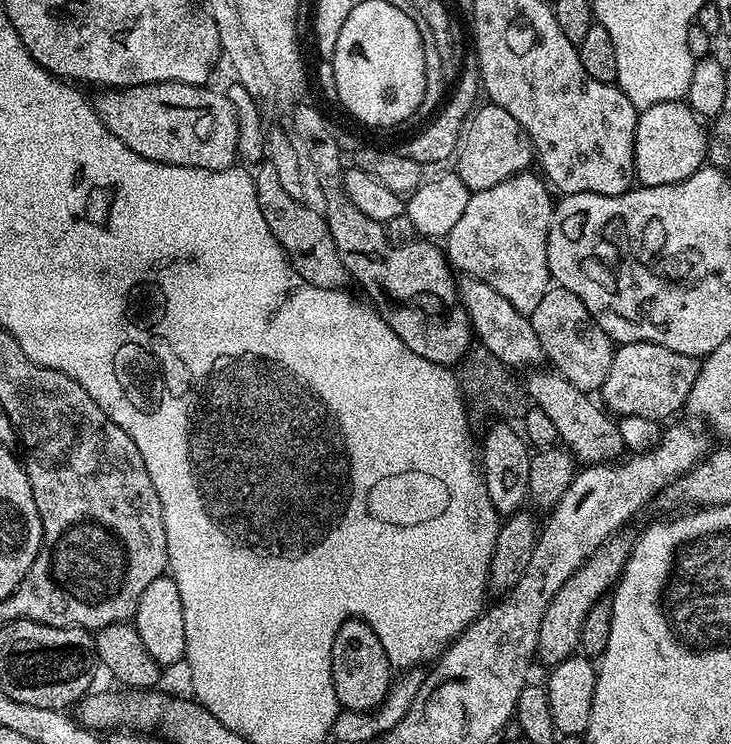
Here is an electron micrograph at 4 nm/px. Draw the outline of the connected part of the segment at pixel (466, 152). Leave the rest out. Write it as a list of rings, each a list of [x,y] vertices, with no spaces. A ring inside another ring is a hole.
[[[482,104],[464,119],[454,157],[455,174],[466,182],[469,193],[490,190],[490,186],[498,186],[498,182],[506,182],[506,178],[529,171],[534,164],[532,140],[518,118],[499,104]]]

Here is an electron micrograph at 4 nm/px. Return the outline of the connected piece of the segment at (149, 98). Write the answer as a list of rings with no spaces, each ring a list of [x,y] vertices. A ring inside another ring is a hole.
[[[162,82],[129,88],[109,88],[97,91],[94,107],[98,118],[108,130],[122,141],[134,154],[159,164],[173,164],[187,168],[201,168],[211,172],[224,172],[237,163],[238,122],[236,111],[223,91],[215,92],[212,86]]]

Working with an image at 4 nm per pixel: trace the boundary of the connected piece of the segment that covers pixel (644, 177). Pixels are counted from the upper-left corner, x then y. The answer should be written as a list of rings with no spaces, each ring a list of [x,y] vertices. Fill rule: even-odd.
[[[684,100],[658,102],[636,117],[636,180],[643,187],[670,186],[690,178],[708,159],[709,129],[691,105]]]

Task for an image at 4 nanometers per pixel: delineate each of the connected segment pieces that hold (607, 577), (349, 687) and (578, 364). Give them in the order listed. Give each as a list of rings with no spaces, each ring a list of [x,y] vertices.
[[[624,534],[611,536],[577,572],[566,578],[562,590],[554,594],[554,602],[546,606],[546,618],[542,618],[538,645],[539,659],[544,659],[548,666],[562,663],[567,656],[573,655],[579,649],[580,631],[592,613],[592,607],[613,591],[616,581],[624,573],[632,546],[633,541],[627,540]]]
[[[353,618],[338,630],[332,647],[332,677],[341,709],[370,712],[379,709],[387,701],[394,675],[388,652],[384,648],[387,648],[385,641],[378,638],[375,627],[367,619]]]
[[[559,286],[549,287],[548,293],[538,304],[538,310],[531,312],[530,319],[534,326],[534,334],[538,334],[538,342],[544,351],[544,360],[552,363],[549,365],[561,376],[565,376],[571,384],[578,386],[578,390],[589,394],[599,393],[606,382],[606,374],[610,374],[614,341],[608,337],[606,330],[602,330],[602,326],[598,326],[598,322],[594,322],[582,298],[578,298],[578,294],[570,294],[570,290]]]

